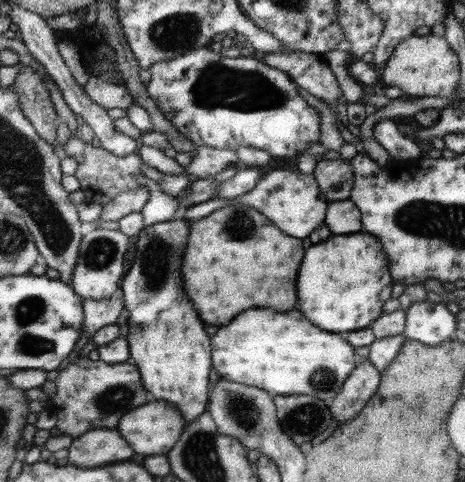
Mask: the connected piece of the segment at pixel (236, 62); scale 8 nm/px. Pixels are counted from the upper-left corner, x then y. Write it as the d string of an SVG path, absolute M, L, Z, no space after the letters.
M210 46L202 47L183 55L178 55L176 58L170 60L163 60L159 63L152 64L150 67L149 82L146 85L146 92L152 100L156 101L158 109L161 110L161 114L170 120L170 123L177 128L178 132L182 136L188 138L196 147L198 146L212 146L222 150L235 150L240 146L252 146L260 150L266 150L270 153L270 156L296 156L297 154L306 153L312 145L315 143L320 144L320 125L321 118L318 110L308 105L308 102L298 94L298 88L296 84L290 80L291 76L286 76L284 71L272 67L266 66L266 63L262 64L260 59L256 58L224 58L220 53L212 52Z

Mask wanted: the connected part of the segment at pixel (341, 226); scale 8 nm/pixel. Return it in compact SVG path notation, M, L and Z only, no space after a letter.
M350 199L331 201L327 214L326 226L333 234L356 234L363 230L362 213Z

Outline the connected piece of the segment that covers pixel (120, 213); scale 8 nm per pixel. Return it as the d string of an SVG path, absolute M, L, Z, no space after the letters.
M138 187L116 196L113 201L103 205L100 217L89 223L90 229L100 228L103 221L114 222L114 220L117 221L127 214L140 212L144 204L148 202L148 196L150 196L148 190L149 187Z

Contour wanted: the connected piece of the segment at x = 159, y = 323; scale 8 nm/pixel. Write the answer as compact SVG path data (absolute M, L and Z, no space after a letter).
M180 216L168 220L168 222L160 222L160 224L154 224L154 226L146 226L138 233L138 242L136 242L136 258L134 264L130 268L128 274L124 276L119 283L119 292L123 297L125 310L129 312L128 316L128 334L125 339L129 344L130 358L129 362L136 365L136 368L140 370L140 376L143 377L143 388L148 390L151 395L151 399L162 400L162 402L170 402L182 416L184 416L184 424L186 427L188 424L192 424L196 418L200 418L204 412L206 412L206 406L208 406L208 396L206 396L206 382L210 384L210 380L206 380L206 376L210 374L212 366L210 366L210 336L208 332L204 330L204 324L202 320L198 318L198 312L194 310L192 302L188 300L188 296L182 292L182 280L180 280L180 260L182 260L182 254L186 251L188 235L191 234L192 222L190 220L184 220Z

